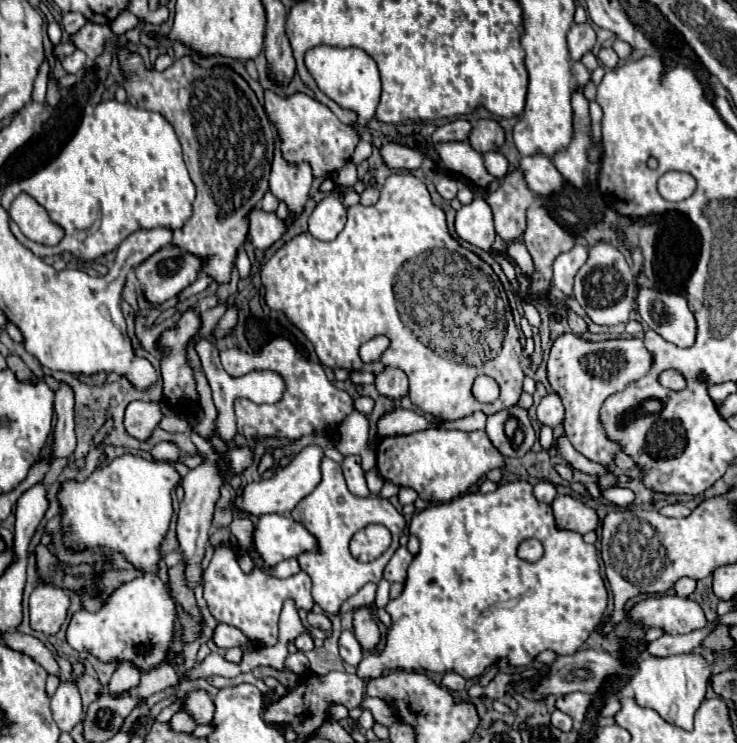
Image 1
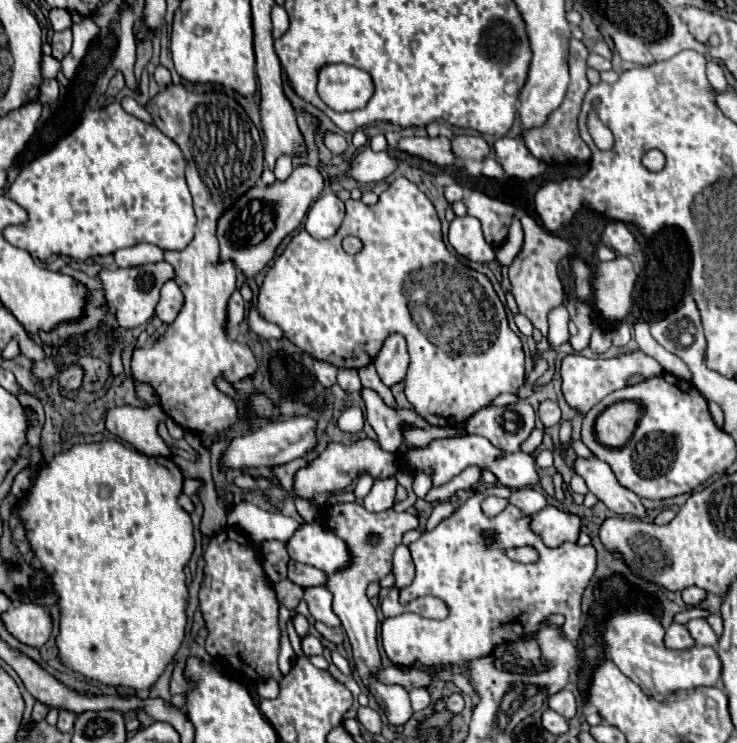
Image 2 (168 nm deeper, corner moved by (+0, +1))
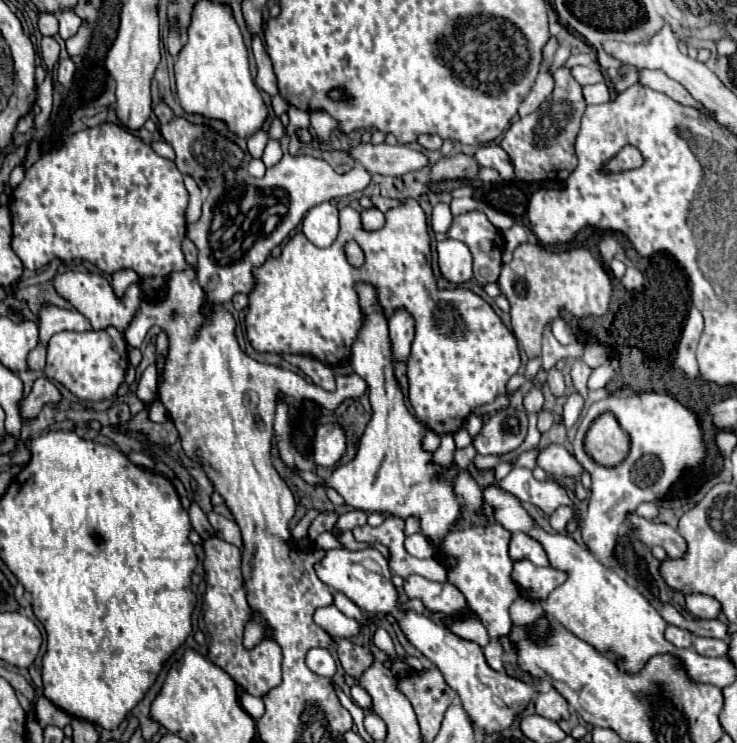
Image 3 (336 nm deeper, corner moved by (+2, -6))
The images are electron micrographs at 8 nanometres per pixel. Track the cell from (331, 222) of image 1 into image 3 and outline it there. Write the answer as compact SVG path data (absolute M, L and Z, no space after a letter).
M320 203L312 207L302 221L304 235L318 247L328 247L338 235L338 209L332 203Z

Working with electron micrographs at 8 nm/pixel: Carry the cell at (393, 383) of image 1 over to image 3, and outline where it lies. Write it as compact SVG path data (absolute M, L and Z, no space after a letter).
M404 309L396 311L390 321L390 351L394 361L406 361L410 357L410 345L414 337L414 319Z

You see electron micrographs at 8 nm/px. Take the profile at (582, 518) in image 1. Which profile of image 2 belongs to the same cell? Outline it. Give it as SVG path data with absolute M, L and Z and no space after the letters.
M546 506L530 520L530 530L542 538L544 546L558 548L564 542L576 542L580 534L580 518L556 506Z

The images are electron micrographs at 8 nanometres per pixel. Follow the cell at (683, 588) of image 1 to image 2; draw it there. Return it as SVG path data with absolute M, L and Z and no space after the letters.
M692 586L692 588L682 590L682 598L688 606L700 606L706 600L706 590L702 590L698 586Z

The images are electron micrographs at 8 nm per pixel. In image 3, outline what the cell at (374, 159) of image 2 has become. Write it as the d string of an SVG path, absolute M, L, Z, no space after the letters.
M296 107L289 108L287 130L279 140L284 157L262 179L246 175L210 187L202 205L202 217L194 225L188 225L188 237L198 247L198 281L208 293L210 303L226 303L236 293L248 295L256 287L252 271L266 263L272 249L296 229L308 209L334 197L364 191L372 181L372 175L358 165L340 175L324 159L290 157L287 149L290 139L296 129L310 126L310 116Z

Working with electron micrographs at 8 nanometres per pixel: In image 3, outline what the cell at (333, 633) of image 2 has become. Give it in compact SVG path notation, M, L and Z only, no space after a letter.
M338 639L338 659L350 677L358 677L372 661L374 655L366 647L354 647L348 639Z

